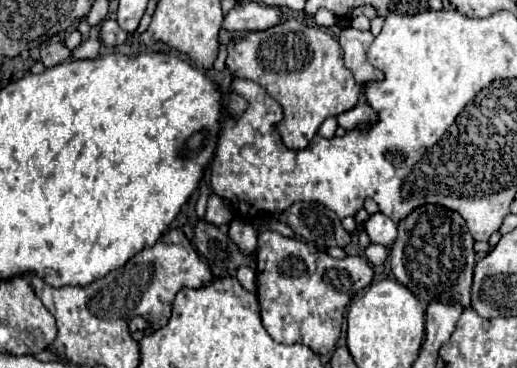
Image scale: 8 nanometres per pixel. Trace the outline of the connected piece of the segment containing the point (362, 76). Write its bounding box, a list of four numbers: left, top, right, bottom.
[339,28,385,84]

